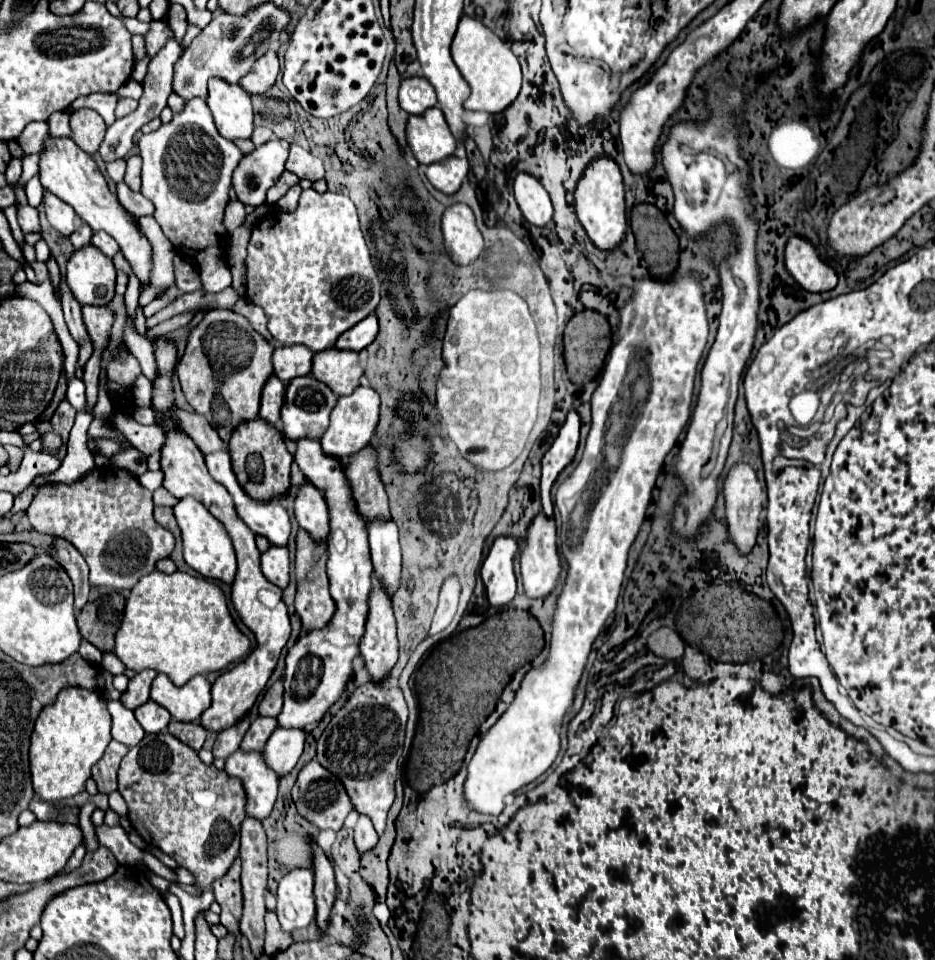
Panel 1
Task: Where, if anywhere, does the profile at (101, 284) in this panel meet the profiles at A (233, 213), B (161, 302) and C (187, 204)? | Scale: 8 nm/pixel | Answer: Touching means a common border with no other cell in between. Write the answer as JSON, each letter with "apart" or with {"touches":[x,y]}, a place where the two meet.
{"A":"apart","B":"apart","C":"apart"}

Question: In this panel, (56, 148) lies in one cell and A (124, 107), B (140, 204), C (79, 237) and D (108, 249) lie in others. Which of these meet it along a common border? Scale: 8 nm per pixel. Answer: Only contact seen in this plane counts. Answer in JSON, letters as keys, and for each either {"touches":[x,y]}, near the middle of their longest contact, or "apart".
{"A":"apart","B":{"touches":[122,206]},"C":{"touches":[87,224]},"D":{"touches":[109,234]}}

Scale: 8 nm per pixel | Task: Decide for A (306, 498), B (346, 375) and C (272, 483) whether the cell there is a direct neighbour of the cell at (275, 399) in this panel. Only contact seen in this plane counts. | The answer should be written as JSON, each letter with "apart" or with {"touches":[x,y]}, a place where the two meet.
{"A":"apart","B":"apart","C":{"touches":[267,422]}}

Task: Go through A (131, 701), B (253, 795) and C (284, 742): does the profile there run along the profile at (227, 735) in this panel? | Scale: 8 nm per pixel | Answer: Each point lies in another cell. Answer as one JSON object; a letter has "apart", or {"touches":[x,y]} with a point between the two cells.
{"A":"apart","B":{"touches":[231,753]},"C":"apart"}

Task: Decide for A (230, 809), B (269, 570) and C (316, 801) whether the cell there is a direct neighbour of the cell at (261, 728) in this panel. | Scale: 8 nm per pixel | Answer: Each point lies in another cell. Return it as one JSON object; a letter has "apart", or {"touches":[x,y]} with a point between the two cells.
{"A":"apart","B":"apart","C":"apart"}

